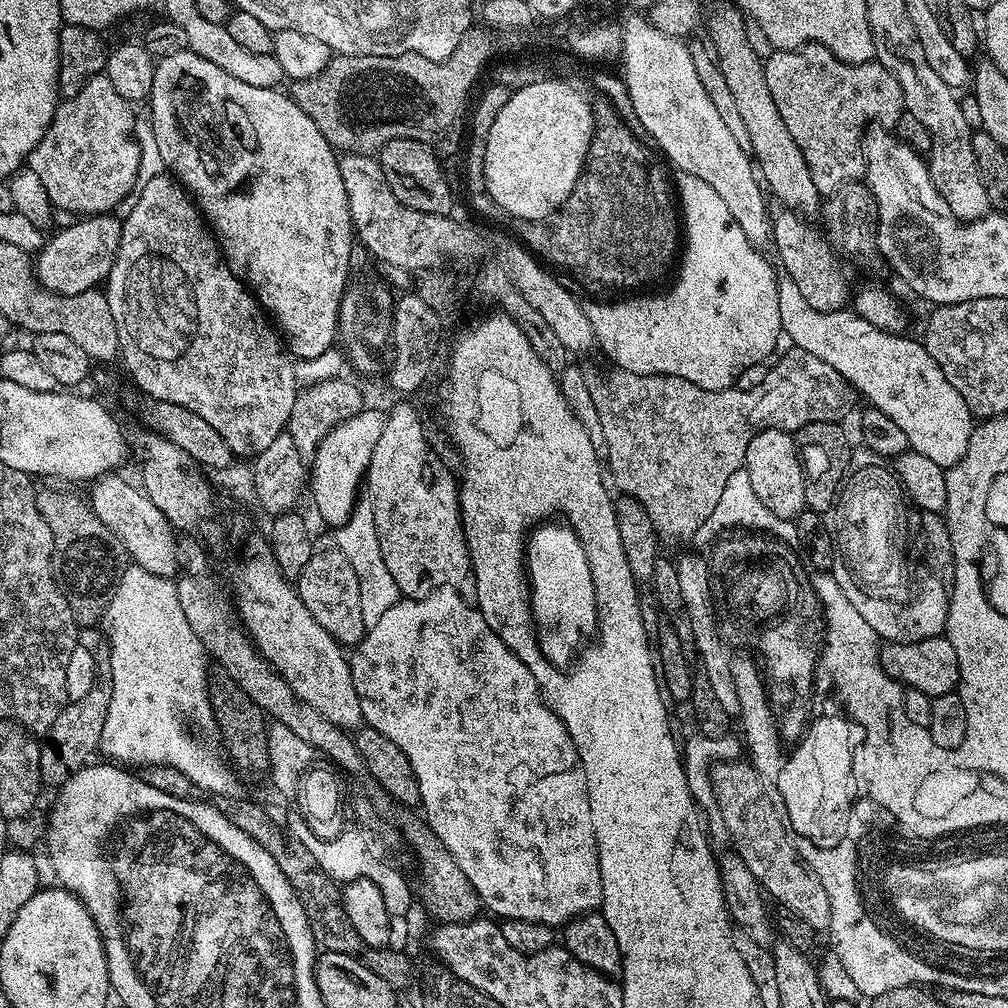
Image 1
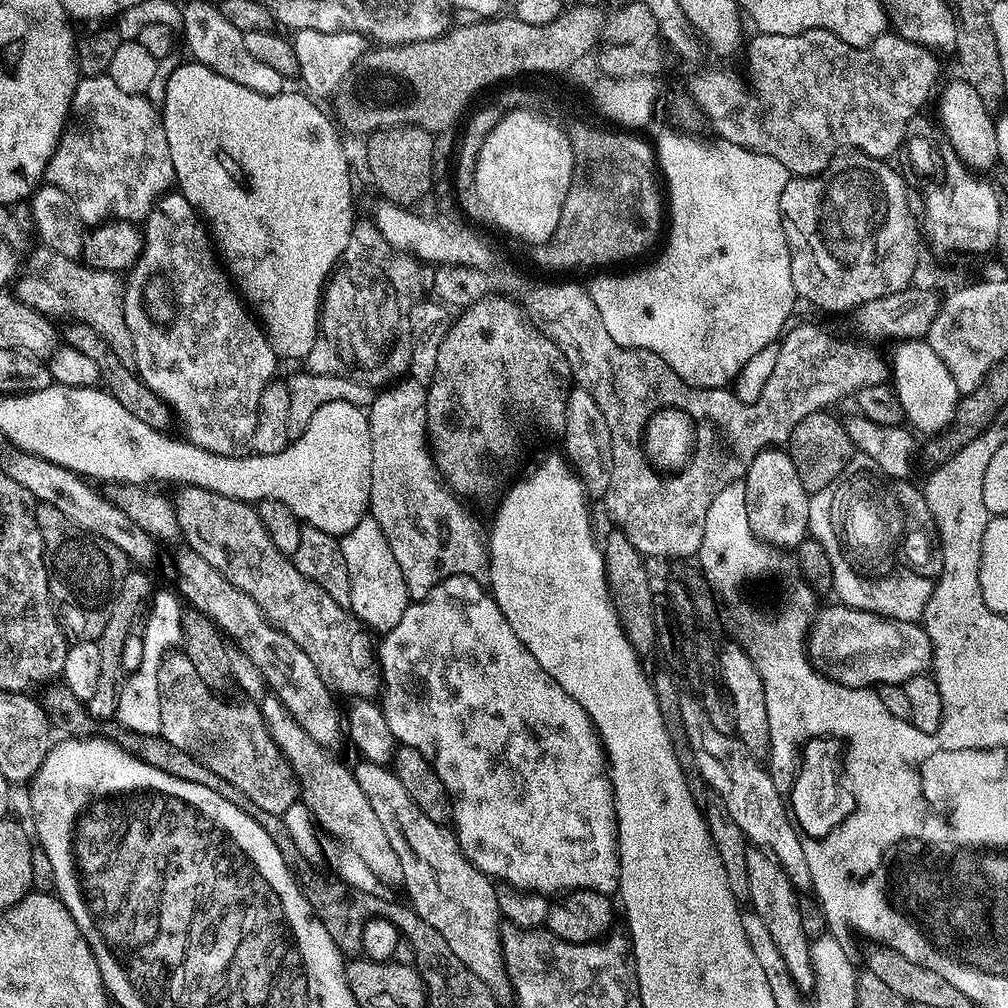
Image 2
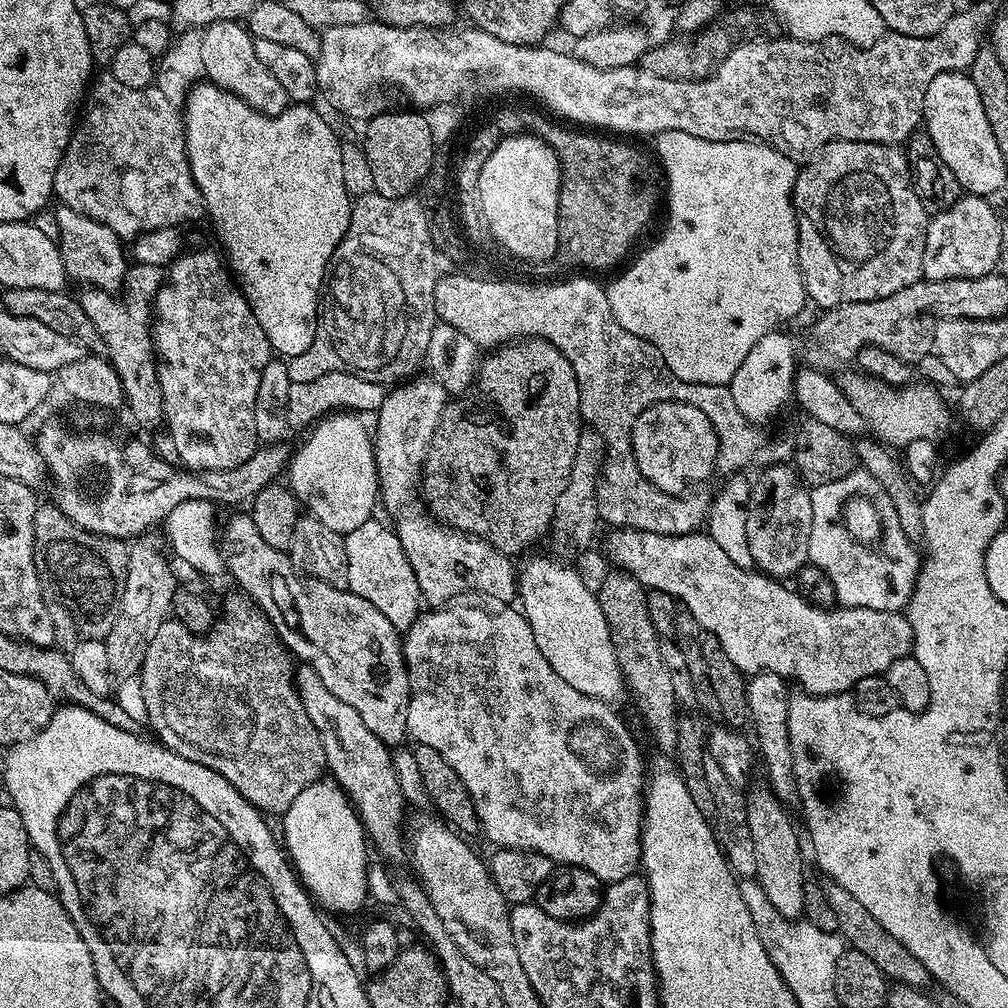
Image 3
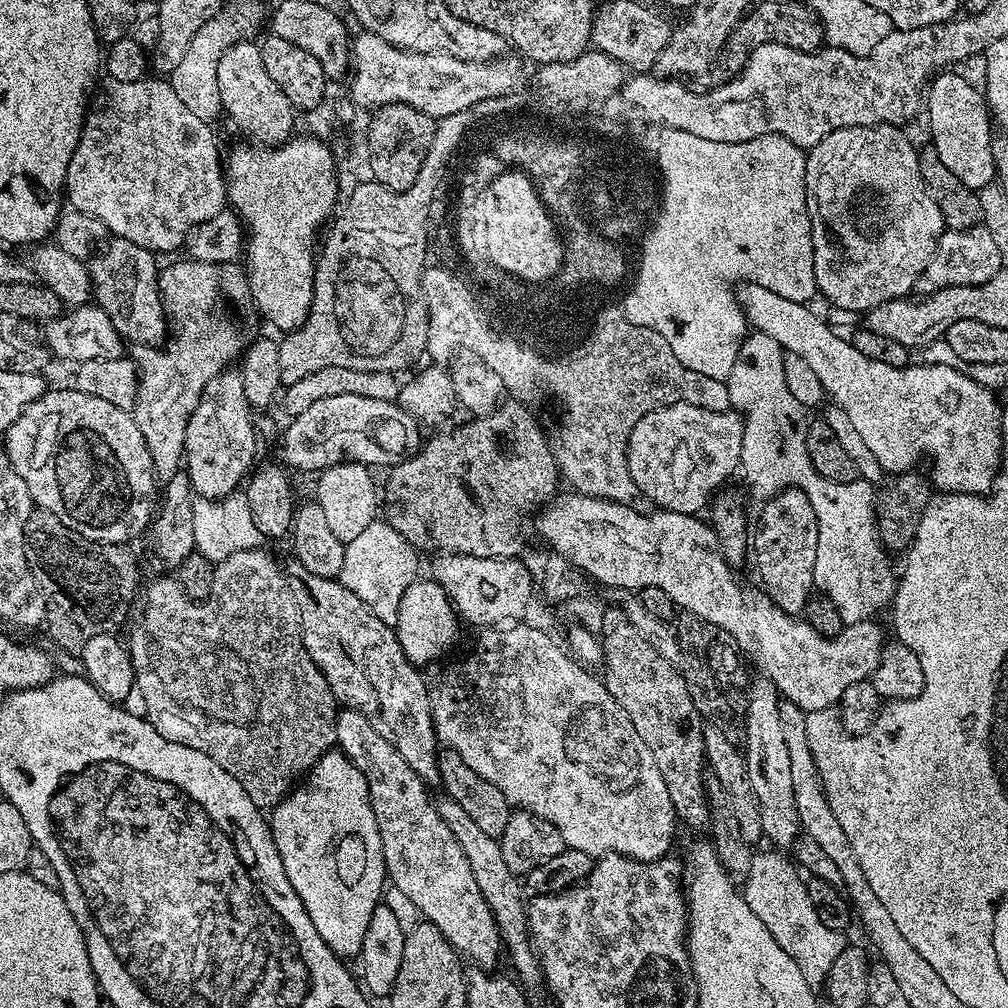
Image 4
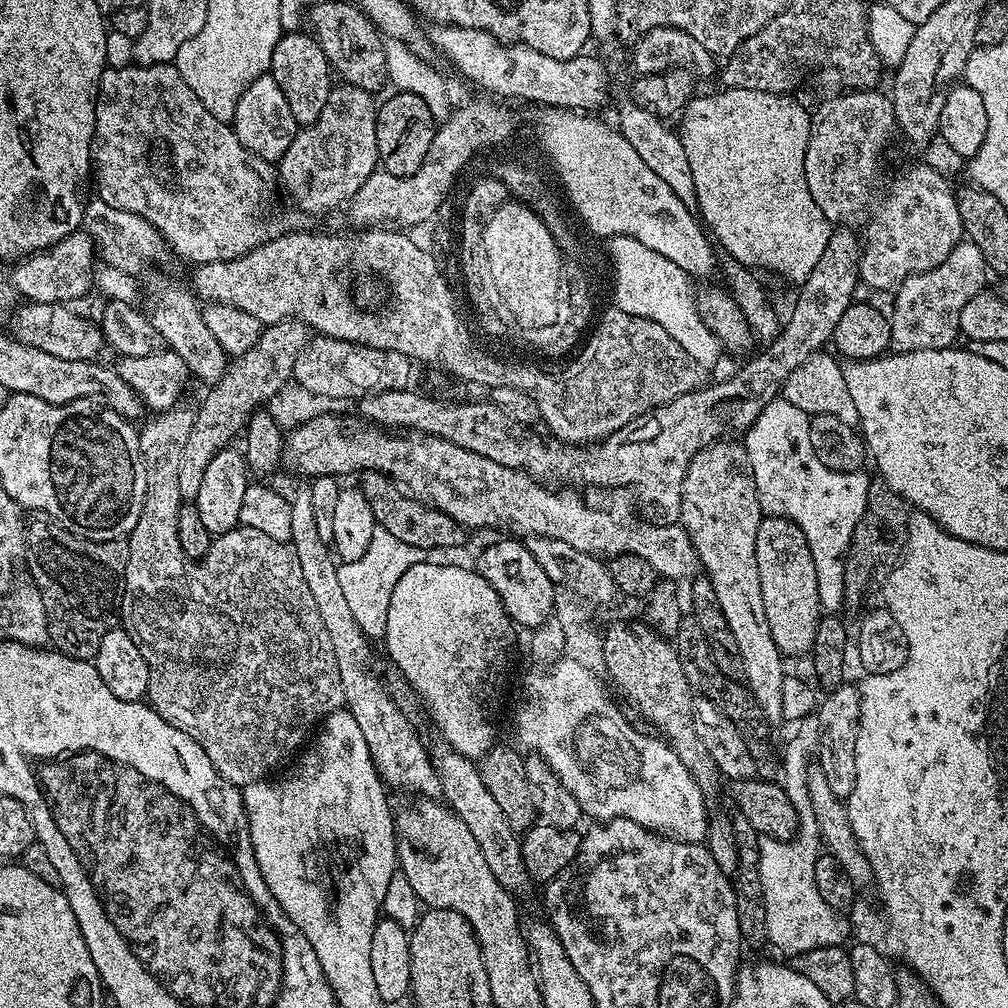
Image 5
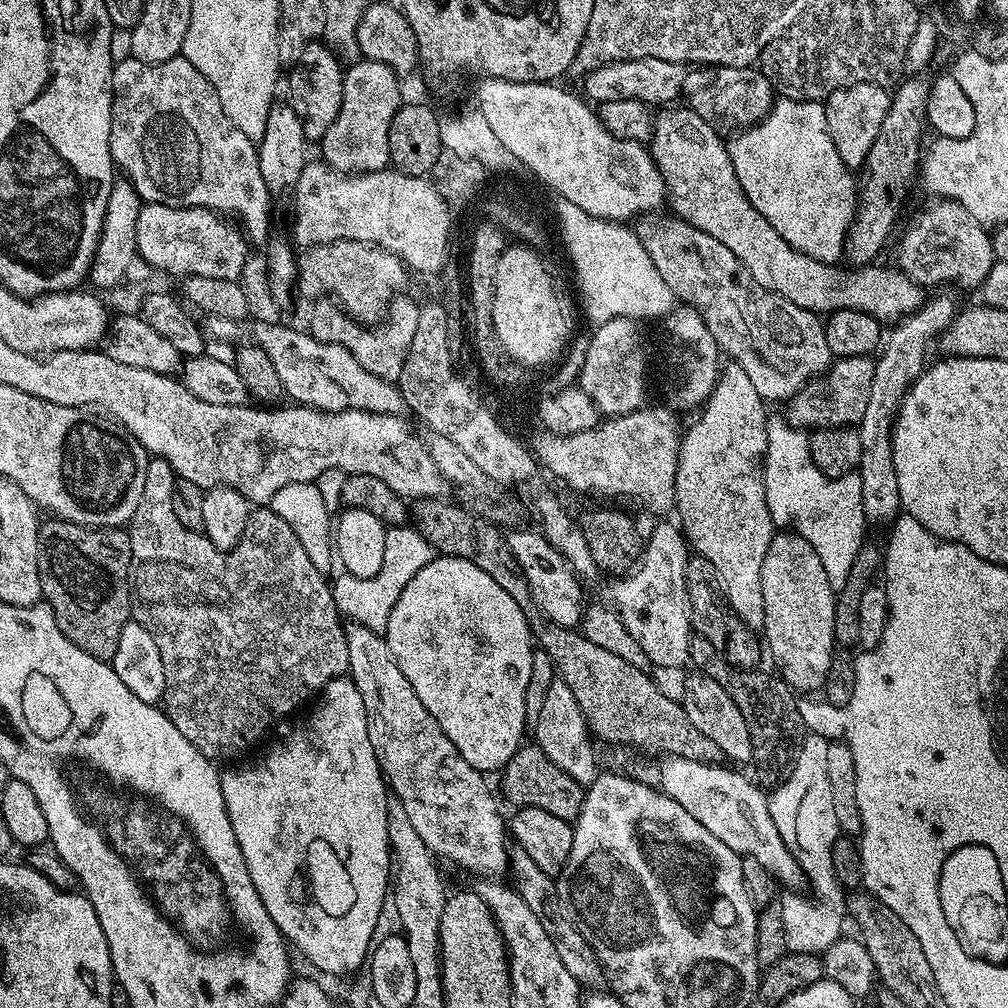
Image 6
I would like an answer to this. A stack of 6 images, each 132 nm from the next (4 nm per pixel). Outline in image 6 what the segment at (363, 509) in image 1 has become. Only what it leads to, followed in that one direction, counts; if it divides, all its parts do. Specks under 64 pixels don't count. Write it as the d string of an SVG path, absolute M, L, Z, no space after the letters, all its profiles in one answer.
M392 526L386 534L386 555L382 558L382 570L374 574L374 578L358 578L347 574L340 574L332 584L332 597L337 610L351 623L361 624L370 630L381 634L387 633L390 622L390 610L394 610L394 602L398 602L398 594L406 590L406 582L422 570L430 561L436 559L436 549L422 538L412 526Z

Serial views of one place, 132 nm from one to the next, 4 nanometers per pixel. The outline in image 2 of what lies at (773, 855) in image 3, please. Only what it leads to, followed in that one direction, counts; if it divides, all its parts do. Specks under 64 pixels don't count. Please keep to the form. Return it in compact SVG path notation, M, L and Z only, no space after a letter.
M749 847L746 854L746 874L750 881L750 898L747 903L753 908L755 919L766 922L770 938L786 964L786 970L801 993L811 993L816 987L816 971L812 965L812 946L806 930L802 930L802 914L798 892L793 888L787 874L768 852Z

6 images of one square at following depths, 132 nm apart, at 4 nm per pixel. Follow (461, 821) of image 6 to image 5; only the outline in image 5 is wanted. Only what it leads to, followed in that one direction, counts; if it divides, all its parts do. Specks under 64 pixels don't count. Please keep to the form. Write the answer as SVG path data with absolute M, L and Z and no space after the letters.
M308 486L290 492L290 534L290 543L296 549L298 562L302 565L302 576L306 578L306 586L310 586L310 594L314 594L314 602L320 607L326 634L330 634L330 642L334 646L334 658L338 658L338 674L342 674L344 703L366 737L381 779L391 787L394 785L398 788L408 786L435 789L438 781L427 745L424 746L401 708L388 697L388 692L380 685L379 678L368 669L373 645L360 629L349 603L346 602L344 591L338 582L337 557L330 545L322 542L322 537L318 534L318 525L314 519L314 502L310 502Z

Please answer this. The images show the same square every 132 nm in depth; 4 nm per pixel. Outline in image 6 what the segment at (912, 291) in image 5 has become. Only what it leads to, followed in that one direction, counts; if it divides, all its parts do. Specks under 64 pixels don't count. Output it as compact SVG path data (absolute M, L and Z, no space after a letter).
M952 296L927 297L923 308L903 317L891 325L892 333L887 333L878 355L875 357L874 382L870 386L870 402L866 402L866 414L862 414L858 425L862 442L862 458L858 469L862 478L862 510L869 525L891 525L901 515L900 495L898 494L898 474L894 474L894 454L892 453L892 430L900 403L920 377L926 367L924 359L928 347L939 341L940 335L950 326L958 311L958 303Z

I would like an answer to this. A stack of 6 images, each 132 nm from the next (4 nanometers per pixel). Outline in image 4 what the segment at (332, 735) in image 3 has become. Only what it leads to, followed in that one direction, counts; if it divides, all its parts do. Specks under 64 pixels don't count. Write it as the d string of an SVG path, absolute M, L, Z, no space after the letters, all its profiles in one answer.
M344 710L337 715L336 744L366 778L391 887L393 884L427 923L438 926L465 961L472 960L468 962L477 968L495 969L496 951L502 948L496 919L482 898L482 890L478 890L478 882L474 882L474 870L470 870L458 838L450 834L450 826L438 814L433 797L428 797L422 777L410 770L406 758L370 726L361 712Z

